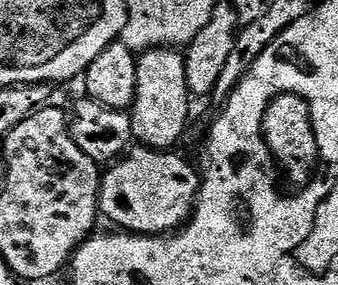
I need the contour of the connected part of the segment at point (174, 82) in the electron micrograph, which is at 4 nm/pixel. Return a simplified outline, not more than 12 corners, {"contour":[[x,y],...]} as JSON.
{"contour":[[146,50],[138,62],[133,138],[174,150],[191,117],[187,58]]}

